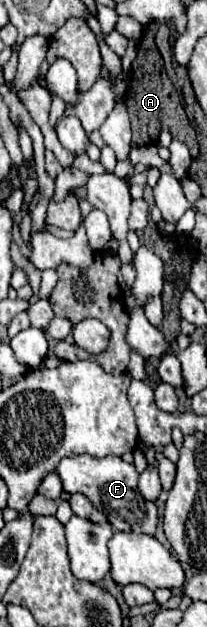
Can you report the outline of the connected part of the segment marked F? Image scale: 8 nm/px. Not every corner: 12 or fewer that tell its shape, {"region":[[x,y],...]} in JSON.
{"region":[[66,457],[66,493],[84,493],[118,531],[154,535],[158,507],[122,457]]}

